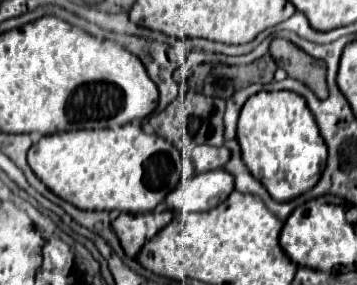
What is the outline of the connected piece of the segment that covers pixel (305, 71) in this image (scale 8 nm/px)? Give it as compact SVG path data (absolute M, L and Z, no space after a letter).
M275 38L271 42L269 52L273 58L279 58L277 60L279 66L283 66L291 78L305 82L321 100L325 100L329 96L327 80L325 80L327 70L325 70L323 60L309 56L307 52L297 48L293 42L283 40L283 38Z

